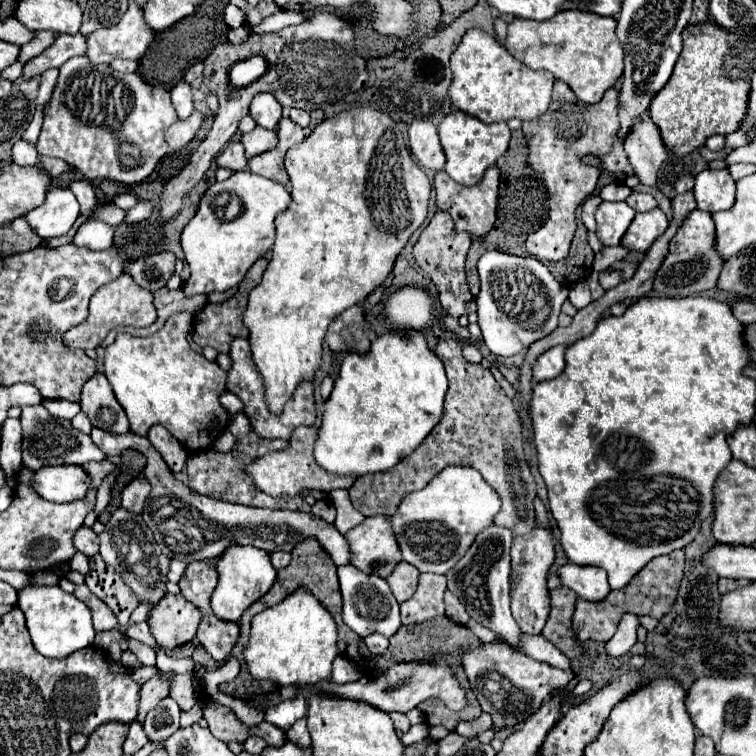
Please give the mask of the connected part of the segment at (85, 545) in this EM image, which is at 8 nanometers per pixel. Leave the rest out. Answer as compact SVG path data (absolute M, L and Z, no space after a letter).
M80 526L80 530L76 530L76 536L74 536L74 546L78 552L86 556L94 556L98 554L98 536L92 532L92 528Z

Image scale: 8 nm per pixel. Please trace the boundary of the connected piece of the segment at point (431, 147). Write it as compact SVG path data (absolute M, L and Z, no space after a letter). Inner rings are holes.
M414 120L408 128L410 134L410 150L416 160L430 170L442 170L446 164L446 156L442 152L438 130L432 120Z

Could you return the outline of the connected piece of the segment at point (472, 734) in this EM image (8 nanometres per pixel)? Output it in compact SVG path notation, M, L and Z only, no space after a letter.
M482 714L482 716L476 718L476 720L460 722L458 728L456 728L456 732L458 732L460 736L464 736L464 738L476 738L480 732L484 732L484 730L488 730L488 728L492 728L492 718L490 718L488 714Z

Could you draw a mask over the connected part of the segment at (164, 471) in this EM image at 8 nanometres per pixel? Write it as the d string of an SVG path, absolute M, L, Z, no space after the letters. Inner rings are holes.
M92 428L92 440L102 452L122 452L126 448L138 450L146 456L148 468L144 468L144 476L152 484L150 498L146 500L142 518L154 532L156 542L160 544L162 552L168 558L184 560L184 562L196 562L204 558L216 558L220 556L230 544L252 544L256 548L262 548L266 552L292 552L294 546L306 538L316 538L320 546L328 552L332 562L336 566L350 564L350 550L344 540L344 536L334 528L334 524L328 524L320 520L318 516L304 514L304 512L292 512L292 510L268 510L268 508L252 508L252 506L240 506L230 502L218 502L210 496L194 494L188 486L184 486L180 480L174 478L168 464L164 464L162 456L152 448L150 440L136 434L112 434L104 432L100 428Z

